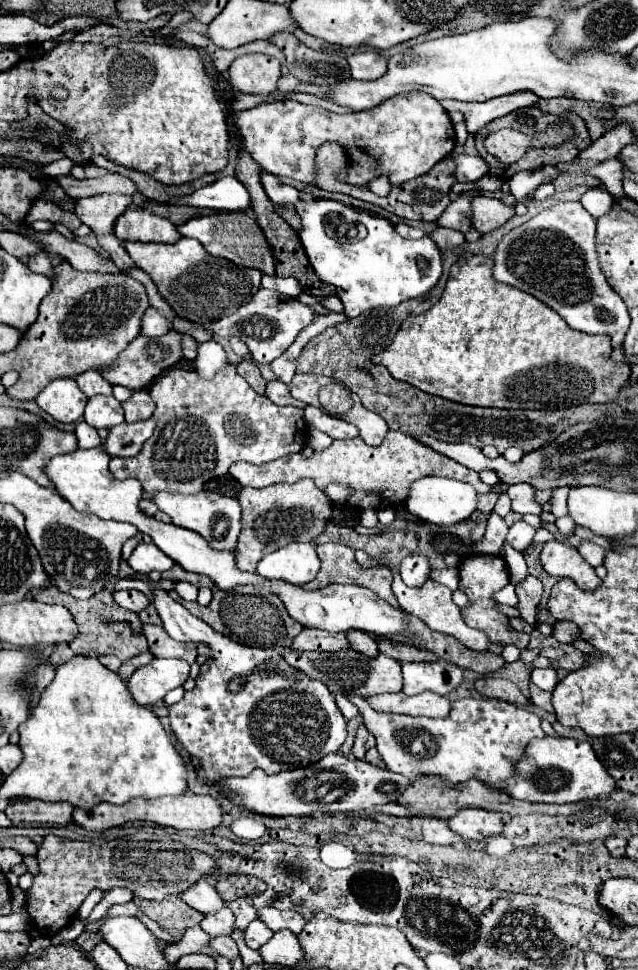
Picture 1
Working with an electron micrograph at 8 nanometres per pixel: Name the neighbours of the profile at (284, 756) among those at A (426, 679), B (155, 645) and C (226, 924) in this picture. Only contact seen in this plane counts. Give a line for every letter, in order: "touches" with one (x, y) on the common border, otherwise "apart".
A: apart
B: touches (176, 639)
C: apart

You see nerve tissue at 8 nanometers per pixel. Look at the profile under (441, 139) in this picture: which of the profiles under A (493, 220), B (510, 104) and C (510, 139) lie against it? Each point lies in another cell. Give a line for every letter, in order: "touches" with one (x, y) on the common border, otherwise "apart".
A: apart
B: touches (443, 106)
C: apart

